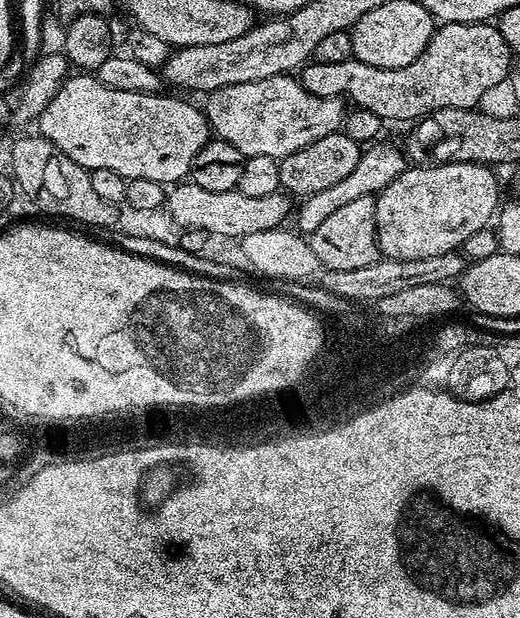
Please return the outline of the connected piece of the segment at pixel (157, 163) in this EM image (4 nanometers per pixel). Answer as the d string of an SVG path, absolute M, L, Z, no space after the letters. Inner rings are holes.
M75 73L63 80L57 93L49 101L37 120L38 134L42 135L65 157L77 161L77 165L93 169L113 169L113 173L121 173L121 177L140 179L141 181L157 181L164 185L175 185L186 180L191 174L191 166L197 153L212 138L211 126L207 124L207 116L191 103L186 103L178 94L137 93L125 89L109 89L94 74Z

